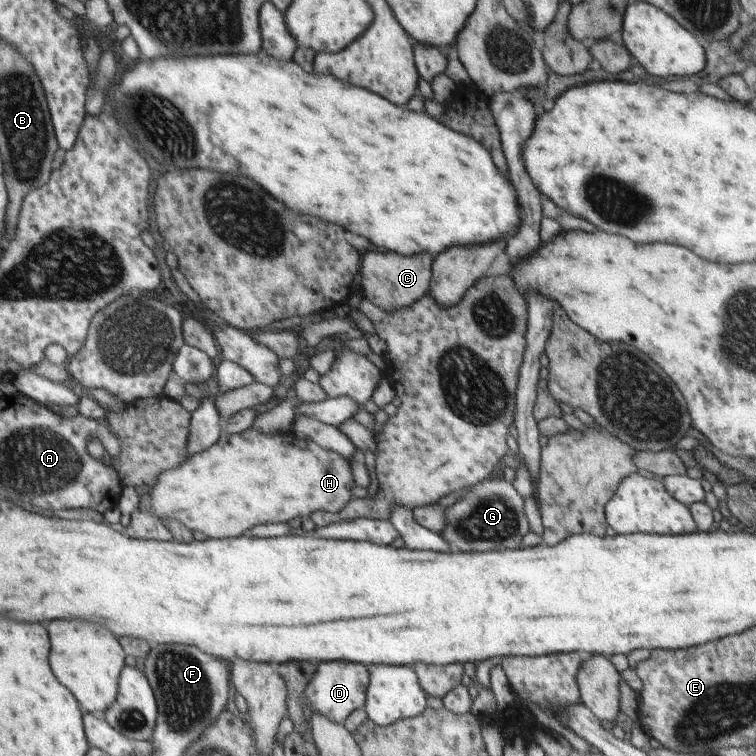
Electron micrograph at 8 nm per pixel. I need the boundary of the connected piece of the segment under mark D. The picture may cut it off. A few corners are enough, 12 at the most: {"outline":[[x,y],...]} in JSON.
{"outline":[[321,662],[303,692],[342,725],[365,705],[369,666]]}

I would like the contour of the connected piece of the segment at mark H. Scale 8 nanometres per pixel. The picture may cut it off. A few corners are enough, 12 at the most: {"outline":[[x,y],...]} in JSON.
{"outline":[[293,430],[223,432],[149,512],[209,539],[353,500],[349,461]]}

